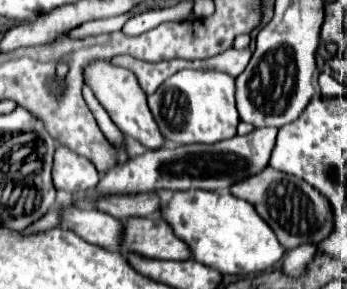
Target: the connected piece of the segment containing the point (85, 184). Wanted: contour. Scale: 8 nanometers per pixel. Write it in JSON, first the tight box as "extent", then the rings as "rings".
{"extent":[53,146,101,192],"rings":[[[57,146],[53,162],[53,184],[59,192],[85,192],[95,188],[99,180],[101,176],[97,168],[87,158],[71,152],[69,148]]]}

